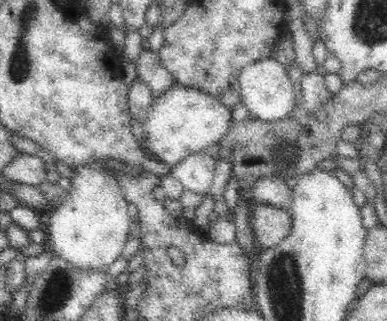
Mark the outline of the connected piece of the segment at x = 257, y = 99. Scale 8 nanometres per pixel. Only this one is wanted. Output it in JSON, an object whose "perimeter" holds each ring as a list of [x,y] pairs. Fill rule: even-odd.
{"perimeter":[[[264,59],[248,65],[239,76],[242,103],[247,107],[251,117],[275,122],[284,119],[298,100],[298,86],[291,81],[286,66],[275,59]]]}

